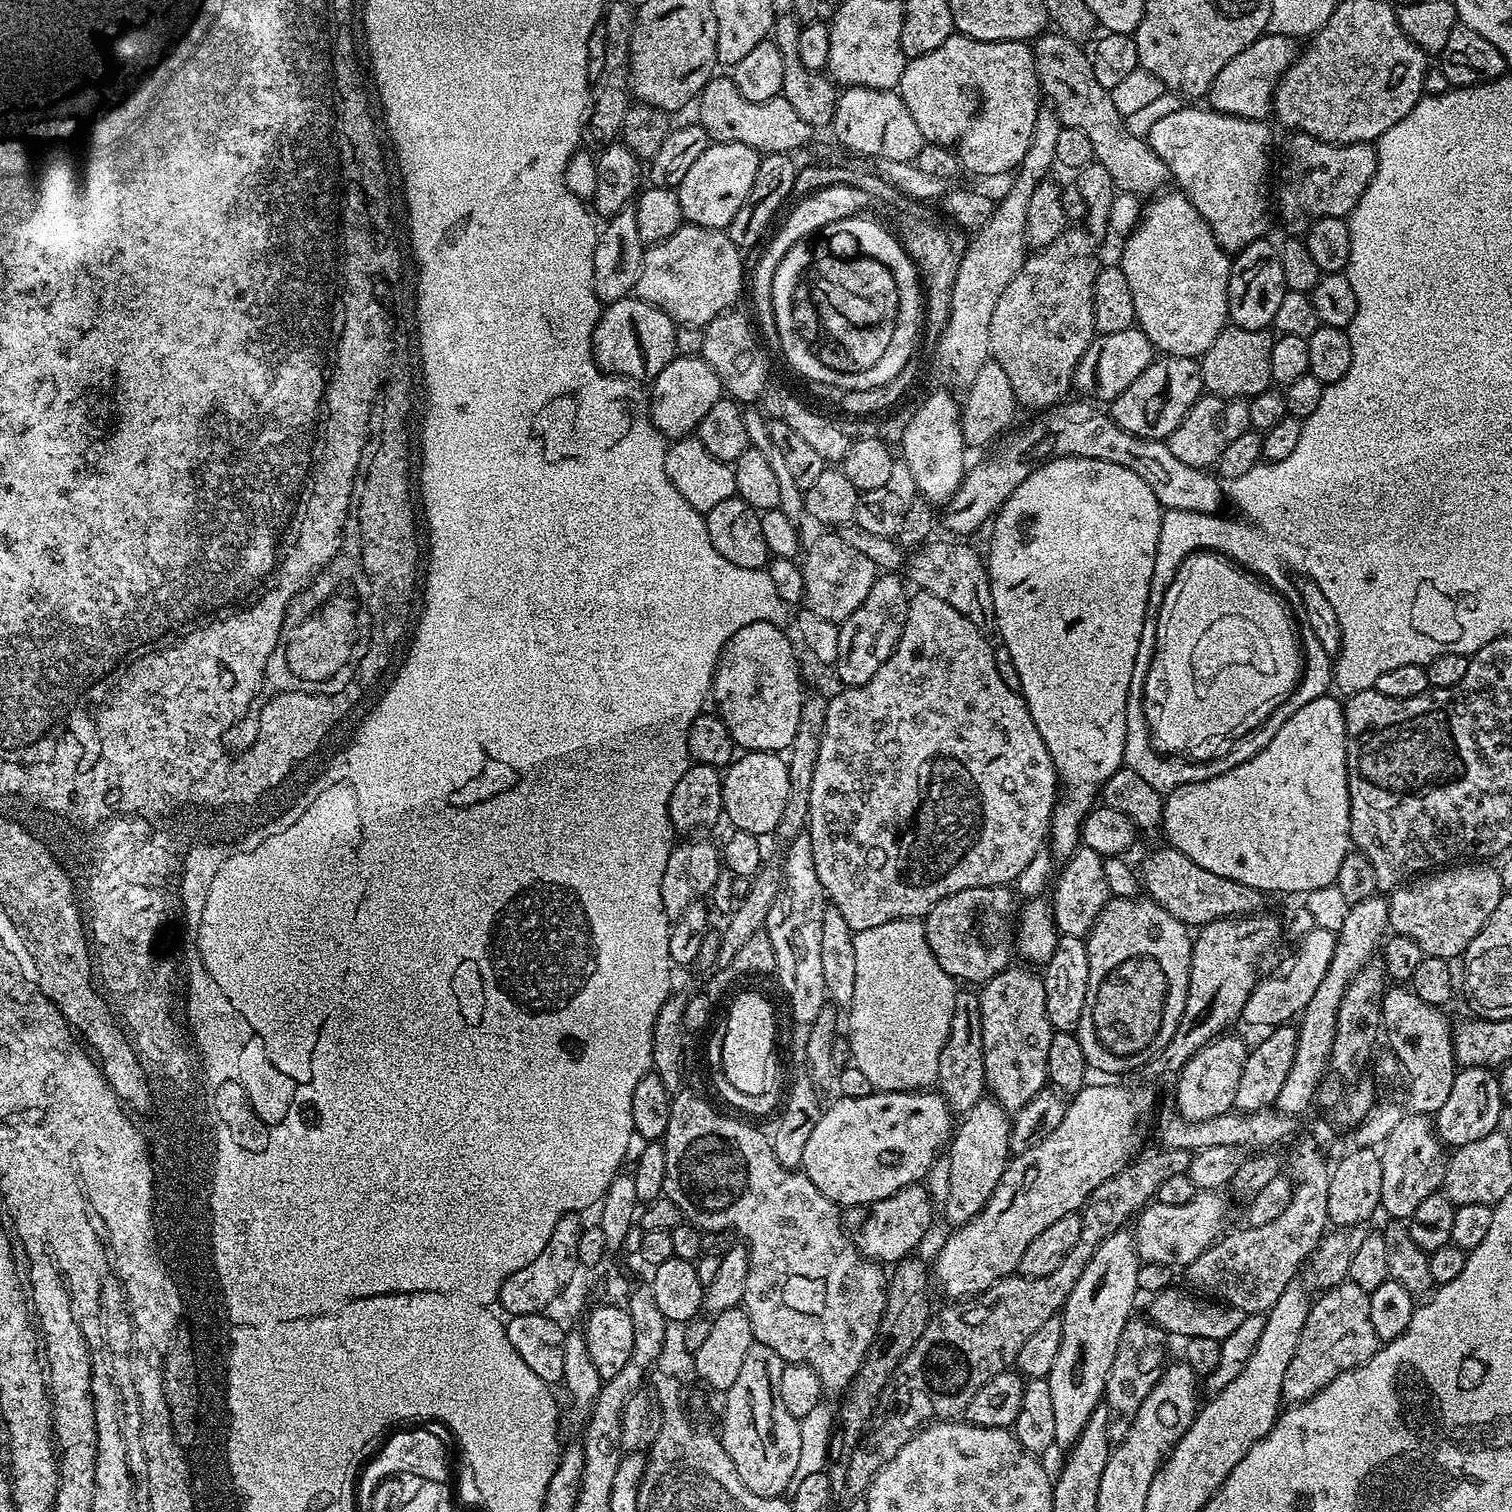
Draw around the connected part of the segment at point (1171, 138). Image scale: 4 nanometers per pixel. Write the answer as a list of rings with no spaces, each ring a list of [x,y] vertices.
[[[1182,106],[1178,110],[1174,110],[1174,114],[1166,114],[1166,118],[1158,118],[1158,122],[1154,122],[1154,126],[1148,131],[1146,137],[1149,146],[1154,150],[1154,154],[1158,154],[1158,158],[1162,158],[1162,162],[1166,162],[1169,177],[1174,181],[1174,184],[1176,180],[1175,187],[1188,197],[1188,201],[1194,206],[1194,210],[1198,210],[1198,214],[1202,214],[1202,218],[1210,226],[1214,238],[1218,242],[1218,246],[1222,246],[1225,252],[1229,254],[1240,252],[1243,248],[1250,246],[1254,241],[1261,239],[1267,233],[1264,231],[1268,228],[1268,200],[1270,204],[1268,147],[1272,144],[1272,132],[1267,128],[1268,126],[1263,120],[1247,120],[1241,116],[1224,116],[1220,112],[1212,111],[1207,106],[1201,106],[1201,108]]]

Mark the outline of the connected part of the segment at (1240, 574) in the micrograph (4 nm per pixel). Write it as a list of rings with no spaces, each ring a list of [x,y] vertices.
[[[1217,551],[1193,552],[1178,566],[1174,574],[1174,582],[1166,590],[1162,598],[1162,606],[1158,614],[1158,630],[1156,631],[1156,653],[1148,664],[1148,673],[1144,683],[1144,717],[1148,723],[1148,731],[1155,743],[1165,753],[1183,756],[1190,760],[1212,760],[1224,751],[1226,745],[1247,732],[1260,727],[1271,717],[1273,710],[1287,700],[1300,683],[1302,671],[1301,633],[1296,632],[1296,624],[1288,613],[1288,608],[1251,572],[1242,568],[1225,555]]]

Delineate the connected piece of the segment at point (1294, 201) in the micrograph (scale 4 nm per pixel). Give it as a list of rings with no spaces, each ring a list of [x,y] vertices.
[[[1305,132],[1289,135],[1288,145],[1284,148],[1284,161],[1280,164],[1280,185],[1275,185],[1274,200],[1280,203],[1280,216],[1284,219],[1284,228],[1288,234],[1307,232],[1318,218],[1331,216],[1347,217],[1358,206],[1366,186],[1376,173],[1376,149],[1371,143],[1366,144],[1331,144],[1322,142]]]

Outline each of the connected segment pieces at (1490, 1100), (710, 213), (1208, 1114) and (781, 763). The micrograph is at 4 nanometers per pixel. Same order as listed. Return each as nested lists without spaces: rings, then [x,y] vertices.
[[[1486,1066],[1463,1067],[1457,1071],[1450,1095],[1435,1113],[1436,1135],[1443,1145],[1457,1148],[1497,1131],[1504,1110],[1499,1077]]]
[[[709,143],[705,152],[698,154],[694,166],[686,170],[686,178],[682,178],[678,189],[685,221],[703,228],[727,229],[734,214],[742,210],[742,202],[746,202],[750,186],[754,186],[761,159],[761,153],[750,146]]]
[[[1221,1034],[1202,1046],[1198,1054],[1190,1057],[1175,1077],[1179,1119],[1198,1123],[1231,1113],[1234,1108],[1234,1094],[1238,1090],[1238,1078],[1242,1078],[1244,1060],[1248,1054],[1249,1049],[1239,1035]]]
[[[745,751],[737,755],[722,776],[722,802],[724,816],[738,832],[749,832],[764,838],[775,833],[778,818],[786,810],[786,798],[790,794],[788,762],[783,755],[774,752]]]

